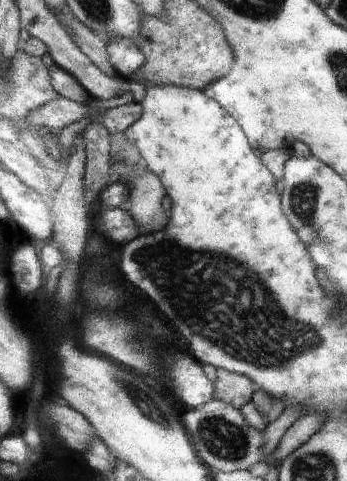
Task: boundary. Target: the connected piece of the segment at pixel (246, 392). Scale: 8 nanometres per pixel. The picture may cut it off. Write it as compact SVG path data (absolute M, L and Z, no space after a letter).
M217 368L216 373L217 379L213 382L214 400L223 401L239 410L250 403L256 393L256 386L249 377L222 368Z

